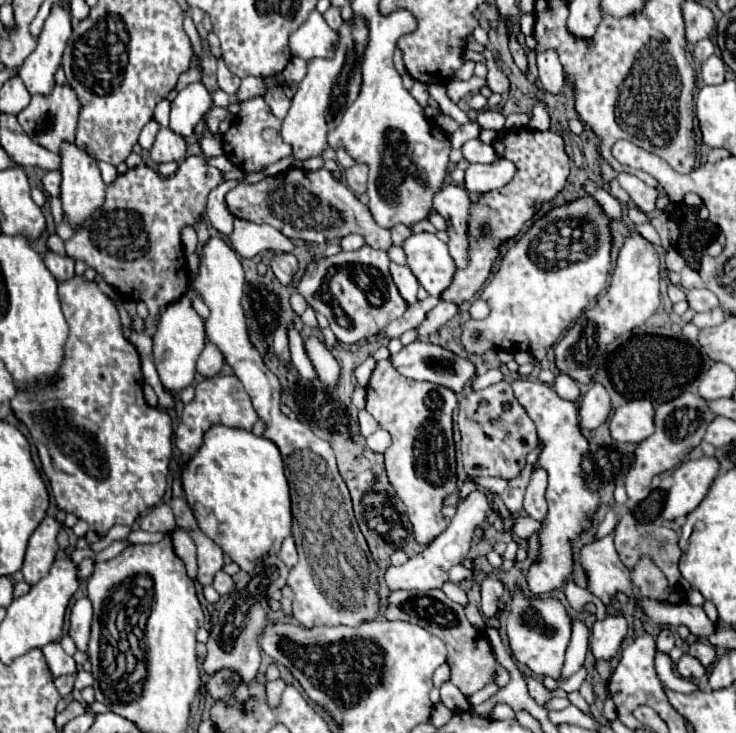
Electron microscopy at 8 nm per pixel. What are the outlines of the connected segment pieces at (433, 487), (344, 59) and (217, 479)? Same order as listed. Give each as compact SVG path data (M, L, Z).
M379 360L367 384L367 412L377 420L379 428L391 434L391 446L385 450L385 468L397 496L407 506L415 540L423 546L431 544L445 528L441 516L443 500L455 492L455 446L451 416L457 408L453 390L428 381L415 381L397 374L389 360Z
M353 14L353 18L343 20L343 24L337 30L335 54L331 58L307 60L307 74L299 82L289 114L283 118L281 124L281 136L293 148L293 156L295 156L293 166L301 168L301 162L305 158L319 156L329 146L327 132L341 122L345 108L351 102L355 102L361 90L361 64L363 64L363 54L367 50L367 42L369 42L367 22L363 22L359 14Z
M213 424L199 450L187 458L181 484L203 534L245 572L254 570L255 560L271 550L275 538L283 540L291 534L291 500L283 460L279 448L265 436Z

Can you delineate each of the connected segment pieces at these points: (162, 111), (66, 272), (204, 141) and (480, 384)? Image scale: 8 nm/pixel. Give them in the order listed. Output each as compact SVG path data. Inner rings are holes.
M161 100L155 108L155 120L161 124L161 126L169 126L169 100Z
M47 250L45 254L45 266L49 268L49 272L57 278L57 280L67 280L73 276L73 266L75 266L75 260L71 256L61 256L53 250Z
M208 130L205 131L200 141L203 154L207 157L216 157L224 154L221 140L217 140Z
M490 369L481 376L475 376L475 378L471 380L471 388L473 388L473 390L483 390L483 388L495 384L495 382L502 381L503 378L502 373L498 369ZM475 380L477 380L477 382L475 382Z

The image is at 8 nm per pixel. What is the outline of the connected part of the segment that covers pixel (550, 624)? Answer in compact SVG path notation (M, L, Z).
M521 588L513 590L513 598L509 602L509 616L505 622L509 648L519 666L525 666L533 676L551 676L555 680L561 678L565 650L571 636L571 616L565 606L557 598L535 598L527 596Z

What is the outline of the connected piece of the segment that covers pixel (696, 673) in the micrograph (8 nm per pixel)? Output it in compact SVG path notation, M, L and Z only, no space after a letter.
M683 654L681 660L675 664L675 670L685 678L685 680L693 680L693 678L701 678L707 670L701 666L701 662L689 654Z

